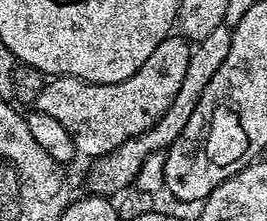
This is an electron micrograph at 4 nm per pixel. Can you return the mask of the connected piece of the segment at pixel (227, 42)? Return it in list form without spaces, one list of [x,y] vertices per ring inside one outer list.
[[[222,25],[219,29],[214,29],[207,37],[196,40],[192,44],[187,61],[187,73],[183,77],[183,85],[179,85],[179,93],[175,93],[175,101],[167,105],[167,113],[155,121],[151,129],[139,133],[135,137],[128,139],[106,155],[96,156],[89,167],[89,172],[85,175],[84,190],[90,195],[104,195],[112,197],[118,195],[120,191],[126,191],[134,186],[137,174],[143,166],[143,161],[157,151],[164,152],[183,133],[183,125],[187,125],[191,113],[195,113],[195,105],[199,105],[199,97],[203,97],[203,89],[207,89],[207,84],[215,73],[219,73],[219,65],[227,61],[227,53],[231,53],[232,30],[228,26]]]

